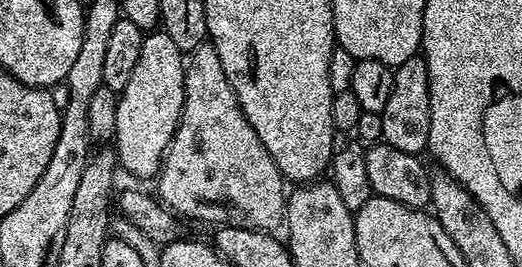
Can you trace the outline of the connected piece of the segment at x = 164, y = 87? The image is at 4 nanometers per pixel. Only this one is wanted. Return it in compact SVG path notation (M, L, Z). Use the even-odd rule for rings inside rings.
M150 32L146 34L144 44L140 48L140 57L128 84L117 95L116 124L112 139L113 149L116 151L116 162L130 174L138 178L153 179L162 168L162 160L166 157L166 150L174 139L178 121L184 108L184 76L186 75L186 62L184 52L176 48L176 44L164 32Z

